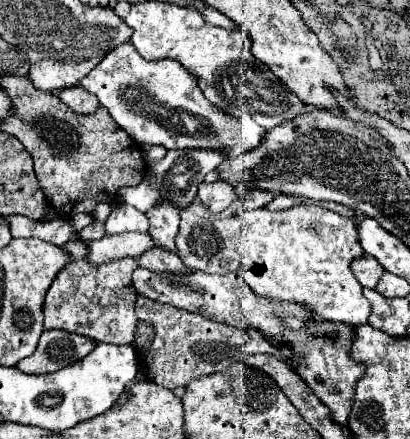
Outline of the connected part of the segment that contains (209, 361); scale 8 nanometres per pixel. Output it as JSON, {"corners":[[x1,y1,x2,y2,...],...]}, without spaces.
{"corners":[[139,296,135,302,135,312,139,320,151,322,155,326,155,340,147,354,141,356,141,364,147,368,149,378,169,390,179,386,187,386,199,376,209,376,215,372,225,372,233,364,245,360,247,354,253,352,275,352,265,338,253,338,249,332,233,328,229,324,215,322,199,312,181,310,169,304,159,304,157,300,149,300]]}

